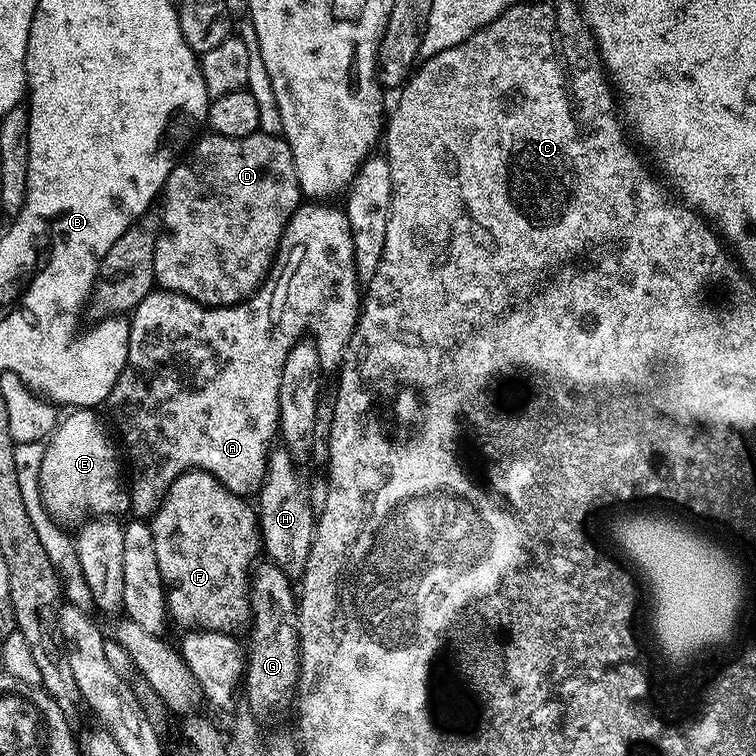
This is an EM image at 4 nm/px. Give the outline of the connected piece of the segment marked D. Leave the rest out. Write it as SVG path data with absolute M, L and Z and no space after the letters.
M255 132L246 138L226 138L215 134L207 134L192 148L188 157L172 165L172 173L162 189L162 228L158 242L154 246L154 274L156 283L165 292L177 292L190 298L196 304L205 308L229 308L231 304L243 304L252 293L268 278L268 271L272 268L272 261L276 258L276 251L280 249L280 239L290 222L292 215L302 203L302 193L298 174L294 170L294 158L290 154L290 146L283 135L271 136L265 132Z

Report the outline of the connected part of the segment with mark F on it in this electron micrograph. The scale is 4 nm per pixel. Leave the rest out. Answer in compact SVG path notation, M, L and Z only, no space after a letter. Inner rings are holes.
M190 471L184 472L170 486L170 490L164 496L164 501L160 503L160 507L152 513L150 523L152 525L152 533L154 534L154 555L158 558L158 570L162 574L162 582L166 599L168 601L168 614L173 621L177 620L184 630L199 630L224 632L236 634L239 628L247 629L252 618L252 598L250 595L250 573L253 571L254 565L257 563L258 557L262 552L262 541L260 539L260 526L258 523L258 512L255 507L252 508L247 499L243 496L236 496L226 486L222 486L212 477L209 472Z

